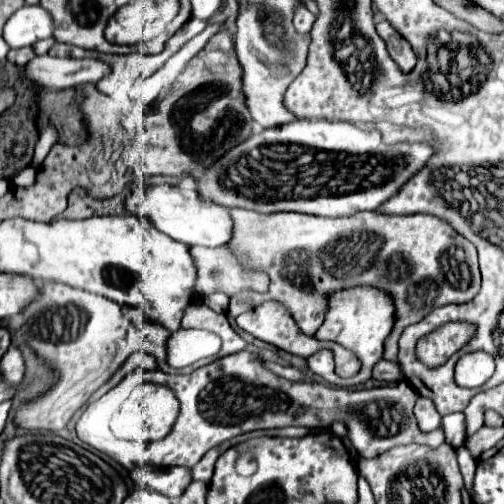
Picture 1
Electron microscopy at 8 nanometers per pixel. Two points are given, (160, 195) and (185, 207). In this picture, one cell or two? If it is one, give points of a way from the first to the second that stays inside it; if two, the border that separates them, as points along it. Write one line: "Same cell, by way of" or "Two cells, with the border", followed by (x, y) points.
Same cell, by way of (179, 211)

